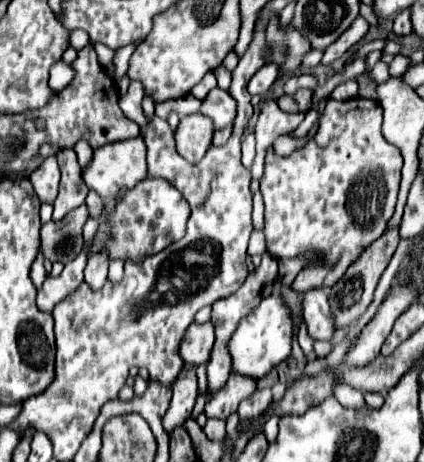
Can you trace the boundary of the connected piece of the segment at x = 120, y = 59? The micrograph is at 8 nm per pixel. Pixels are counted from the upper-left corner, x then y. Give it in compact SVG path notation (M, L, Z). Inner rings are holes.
M136 44L116 50L116 56L114 56L114 64L116 64L116 74L114 74L114 78L116 78L116 80L120 80L120 78L126 76L126 72L128 72L128 60L130 60L134 48L136 48Z

